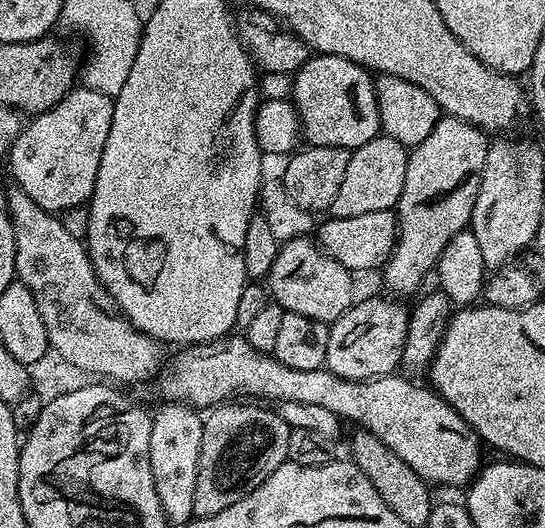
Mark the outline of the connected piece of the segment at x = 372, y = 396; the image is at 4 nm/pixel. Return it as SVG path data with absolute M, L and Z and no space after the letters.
M227 336L218 338L215 342L194 344L183 354L178 354L174 362L167 361L161 367L157 375L158 390L163 394L167 403L181 402L195 408L213 408L227 400L234 400L237 394L245 390L251 390L254 394L267 394L270 398L276 398L279 403L286 401L299 401L300 404L316 404L328 408L339 419L347 418L355 422L355 427L372 432L376 440L392 448L416 476L420 476L428 484L438 486L462 486L474 481L474 475L482 469L484 459L482 450L484 443L477 432L469 426L454 409L444 401L429 385L417 386L406 378L401 378L401 373L384 374L381 378L368 378L365 380L348 380L336 376L328 369L301 370L300 368L288 368L280 364L278 359L262 354L252 344L246 342L245 337Z

